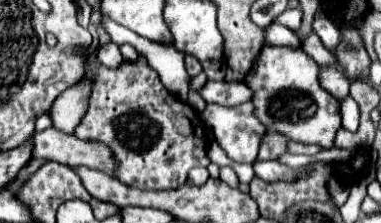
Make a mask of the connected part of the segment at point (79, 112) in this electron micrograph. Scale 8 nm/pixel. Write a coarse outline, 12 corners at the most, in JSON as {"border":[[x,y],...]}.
{"border":[[90,73],[50,109],[54,127],[74,133],[88,109]]}

